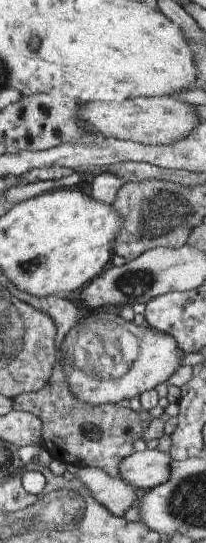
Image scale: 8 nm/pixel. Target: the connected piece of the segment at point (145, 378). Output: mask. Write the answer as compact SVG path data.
M96 315L81 318L80 324L67 336L63 346L62 365L68 376L68 384L72 392L89 405L105 405L127 402L134 396L152 390L167 379L181 365L185 355L179 351L175 340L163 332L155 331L149 326L135 326L132 322L122 320L118 315Z

